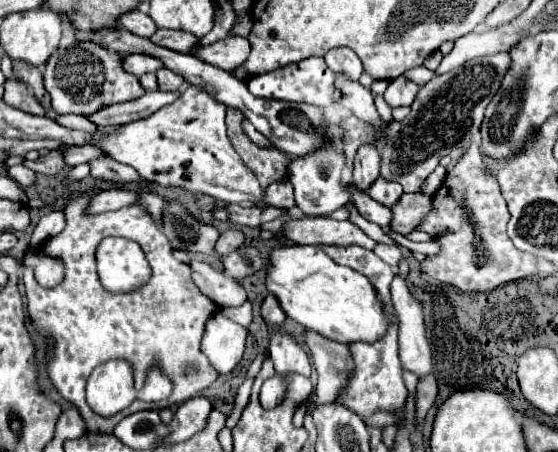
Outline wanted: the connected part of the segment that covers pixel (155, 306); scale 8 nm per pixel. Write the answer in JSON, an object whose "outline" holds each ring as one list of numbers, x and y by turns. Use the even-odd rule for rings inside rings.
{"outline":[[82,195,68,203,66,211,66,229,44,241,42,253,60,259,64,263,64,281,52,289,44,289,36,283,30,269,24,271,24,287,28,297,28,315,32,327,46,339,54,339,54,347,46,349,46,371,52,385,58,393,70,401,82,415,88,431,112,433,114,425,130,413,142,409,164,409,174,407,200,391,204,391,218,373,208,365,208,359,200,353,200,339,206,325,206,319,214,315,218,309,216,303,198,291,198,287,190,279,190,267,172,257,172,247,166,235,154,225,152,217,140,207,124,207,110,213,100,215,84,215,90,197],[118,235,136,241,152,267,152,279,146,287,138,289,132,295,112,295,108,293,96,273,96,247,108,237],[110,359,128,361,134,371,134,387,140,389,146,377,146,367,152,363,160,363,160,367,174,381,174,391,168,401,146,403,134,399,130,407,122,409,112,417,100,417,90,411,84,399,84,387,90,371,98,367,98,363,106,363]]}

